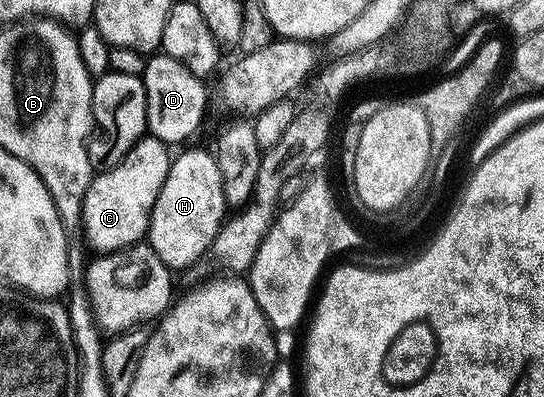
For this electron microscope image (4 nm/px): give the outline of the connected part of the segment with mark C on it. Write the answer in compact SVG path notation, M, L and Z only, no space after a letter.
M144 134L130 149L118 164L96 171L91 177L91 184L83 196L81 211L83 211L83 232L93 247L100 251L114 251L142 241L147 234L147 227L151 225L151 211L157 202L157 194L169 174L173 156L168 145L150 134Z

